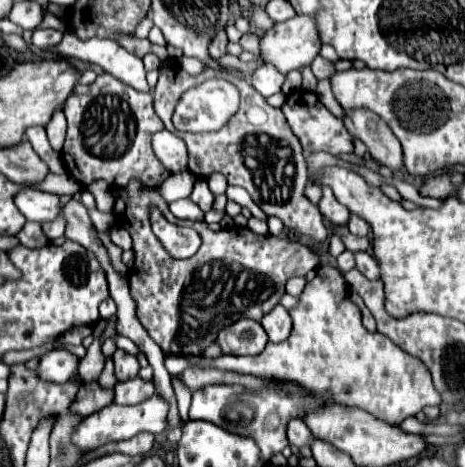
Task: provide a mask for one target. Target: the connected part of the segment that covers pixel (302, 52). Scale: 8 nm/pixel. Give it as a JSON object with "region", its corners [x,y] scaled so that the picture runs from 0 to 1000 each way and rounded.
{"region":[[[632,34],[589,51],[559,86],[559,124],[619,158],[624,150],[671,137],[692,90],[680,47],[667,34]]]}

